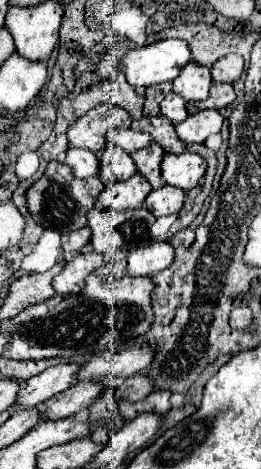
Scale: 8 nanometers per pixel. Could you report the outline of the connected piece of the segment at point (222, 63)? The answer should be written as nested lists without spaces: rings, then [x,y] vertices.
[[[227,54],[219,58],[211,66],[211,76],[215,82],[227,82],[233,84],[243,72],[243,58],[239,54]]]

